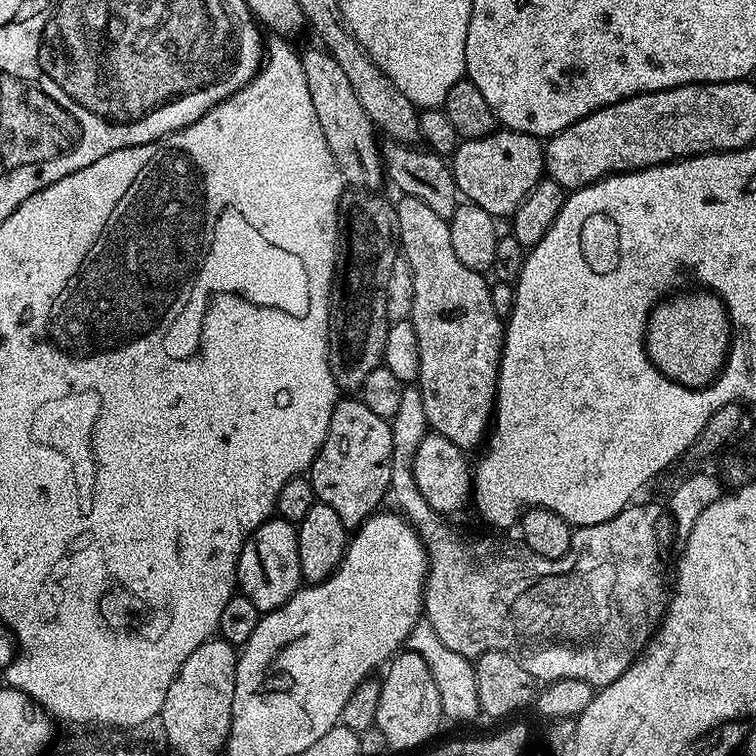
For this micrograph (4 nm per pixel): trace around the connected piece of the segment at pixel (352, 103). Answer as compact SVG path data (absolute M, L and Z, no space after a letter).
M315 47L304 50L300 55L300 61L307 90L310 91L318 124L325 135L330 154L334 155L340 176L349 187L377 191L381 187L381 182L384 182L386 170L383 166L380 144L376 142L376 127L366 114L366 110L363 110L362 102L354 93L354 86L347 80L342 66L321 47Z

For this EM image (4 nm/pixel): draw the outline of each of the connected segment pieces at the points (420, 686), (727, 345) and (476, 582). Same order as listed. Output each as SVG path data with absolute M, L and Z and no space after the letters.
M397 652L388 661L380 680L378 714L374 725L382 730L382 734L386 734L388 748L404 752L407 748L426 743L439 730L443 715L442 698L438 698L438 686L434 686L434 674L430 674L430 666L426 666L417 652Z
M688 290L662 300L652 309L645 332L648 357L664 376L687 388L704 388L719 376L731 348L728 308L710 290Z
M404 386L402 388L402 400L399 403L398 412L391 418L392 433L390 434L390 446L392 447L392 457L390 458L390 486L388 496L393 500L395 511L403 516L408 524L420 536L420 541L424 543L424 549L428 552L428 577L424 583L424 611L426 622L434 626L434 634L442 638L443 644L450 646L457 654L469 658L481 656L483 652L508 652L516 658L516 661L532 675L533 681L551 682L553 680L581 680L591 684L593 689L605 688L614 678L622 678L624 671L640 659L641 652L644 651L652 635L660 626L660 621L664 618L666 607L666 584L664 588L664 576L660 573L660 540L656 537L656 523L660 520L660 508L656 504L640 504L633 502L628 507L623 508L617 516L610 518L606 522L598 522L594 526L576 528L572 533L570 550L562 554L562 558L542 558L534 554L530 549L516 544L503 544L500 540L472 540L460 536L460 532L452 524L447 524L445 517L436 512L422 498L422 493L418 490L418 482L414 482L414 454L418 454L418 445L422 438L426 438L430 431L426 422L426 410L422 407L422 394L419 387Z

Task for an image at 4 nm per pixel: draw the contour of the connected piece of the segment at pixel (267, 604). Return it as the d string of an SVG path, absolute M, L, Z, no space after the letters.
M273 518L267 520L242 546L242 554L236 567L236 583L239 591L263 614L281 608L302 584L300 563L298 562L297 525L289 520Z

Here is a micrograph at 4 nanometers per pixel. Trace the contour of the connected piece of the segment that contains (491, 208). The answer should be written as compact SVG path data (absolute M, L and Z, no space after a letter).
M497 130L486 138L460 140L450 157L450 167L457 193L467 203L482 206L493 218L508 218L545 175L544 150L535 136Z

